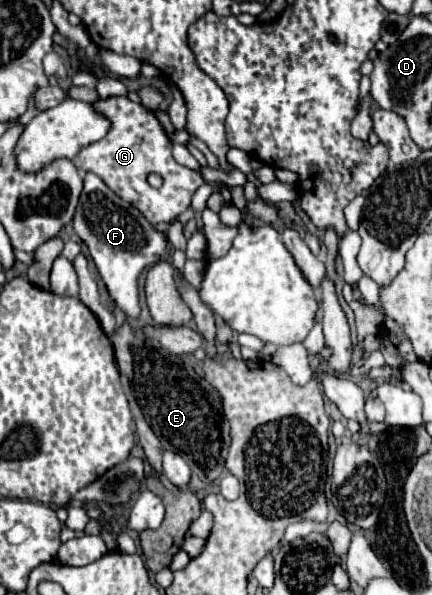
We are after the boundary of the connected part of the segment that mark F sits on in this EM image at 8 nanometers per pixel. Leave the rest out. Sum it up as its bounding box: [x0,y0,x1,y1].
[74,172,164,318]

